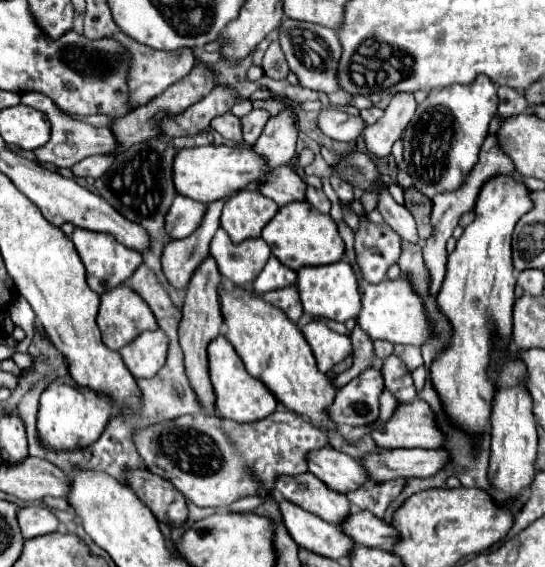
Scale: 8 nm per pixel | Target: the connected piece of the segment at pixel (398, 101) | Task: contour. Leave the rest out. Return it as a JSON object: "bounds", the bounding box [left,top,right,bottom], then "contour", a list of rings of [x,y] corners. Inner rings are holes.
{"bounds":[363,93,415,157],"contour":[[[395,93],[391,105],[385,109],[385,115],[375,123],[363,129],[363,139],[369,155],[387,157],[391,145],[401,137],[403,129],[415,113],[415,99],[411,93]]]}

